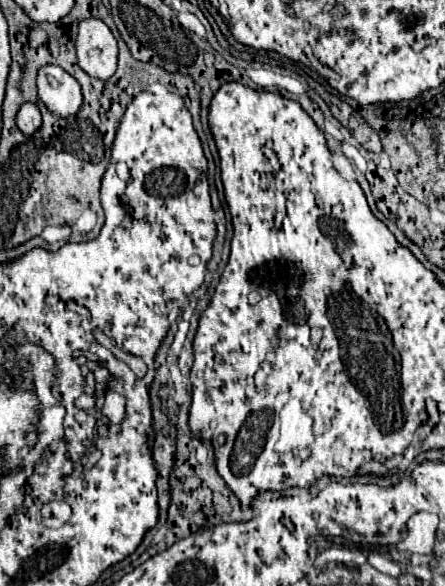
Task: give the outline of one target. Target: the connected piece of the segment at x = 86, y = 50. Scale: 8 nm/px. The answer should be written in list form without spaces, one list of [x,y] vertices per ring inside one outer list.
[[[87,18],[79,24],[77,36],[79,66],[93,78],[107,80],[117,70],[118,44],[111,30],[99,18]]]

